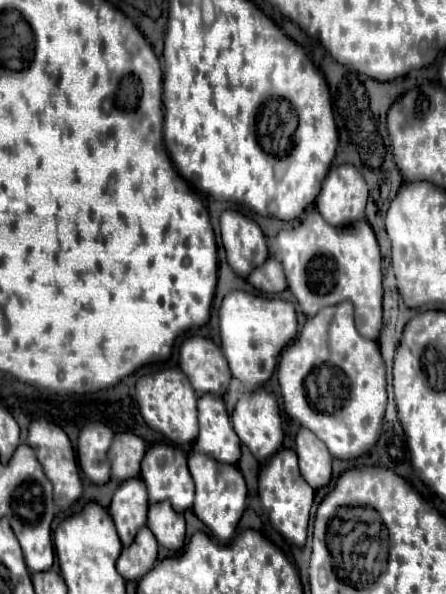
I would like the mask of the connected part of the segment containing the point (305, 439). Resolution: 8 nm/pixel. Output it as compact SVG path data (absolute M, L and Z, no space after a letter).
M306 428L296 434L296 454L300 458L300 472L308 484L318 490L332 478L332 456L326 444Z

